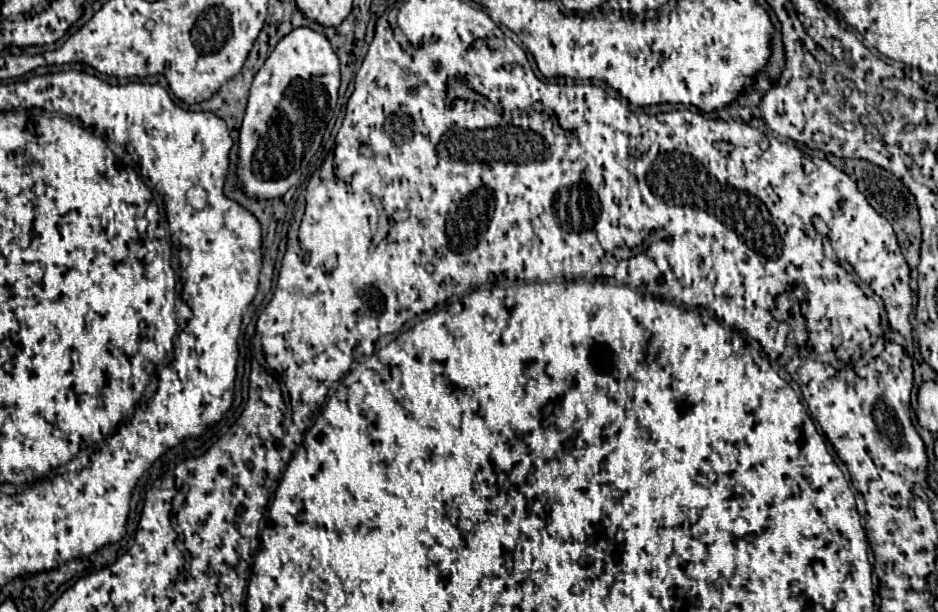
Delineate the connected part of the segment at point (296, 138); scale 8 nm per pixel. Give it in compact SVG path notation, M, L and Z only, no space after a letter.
M296 27L278 41L252 81L240 129L238 175L246 195L256 199L280 197L302 179L334 115L338 87L340 61L324 33L310 27Z

